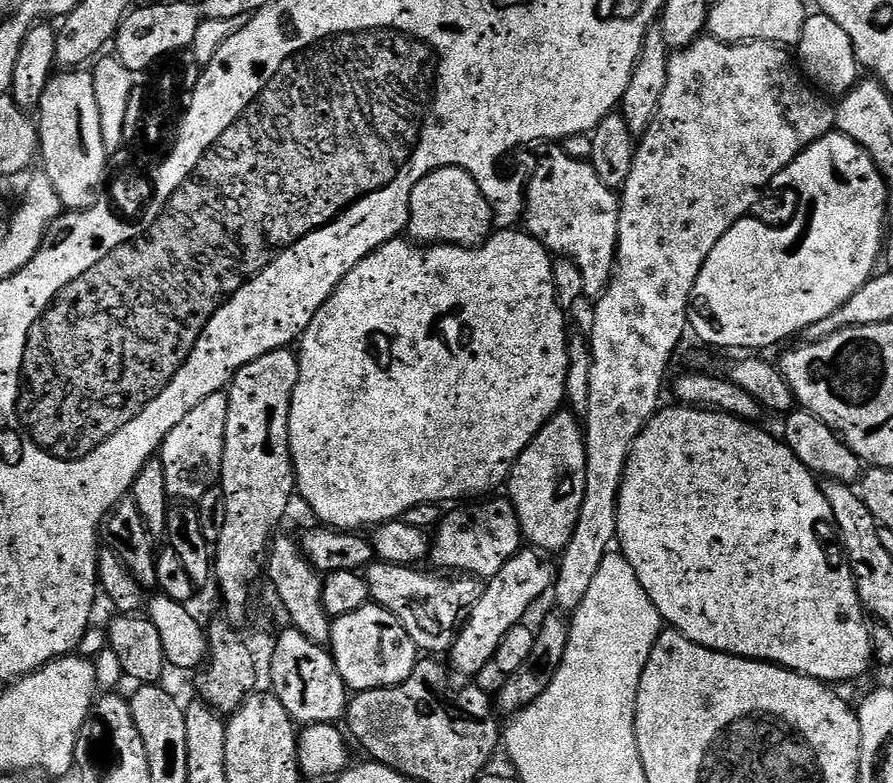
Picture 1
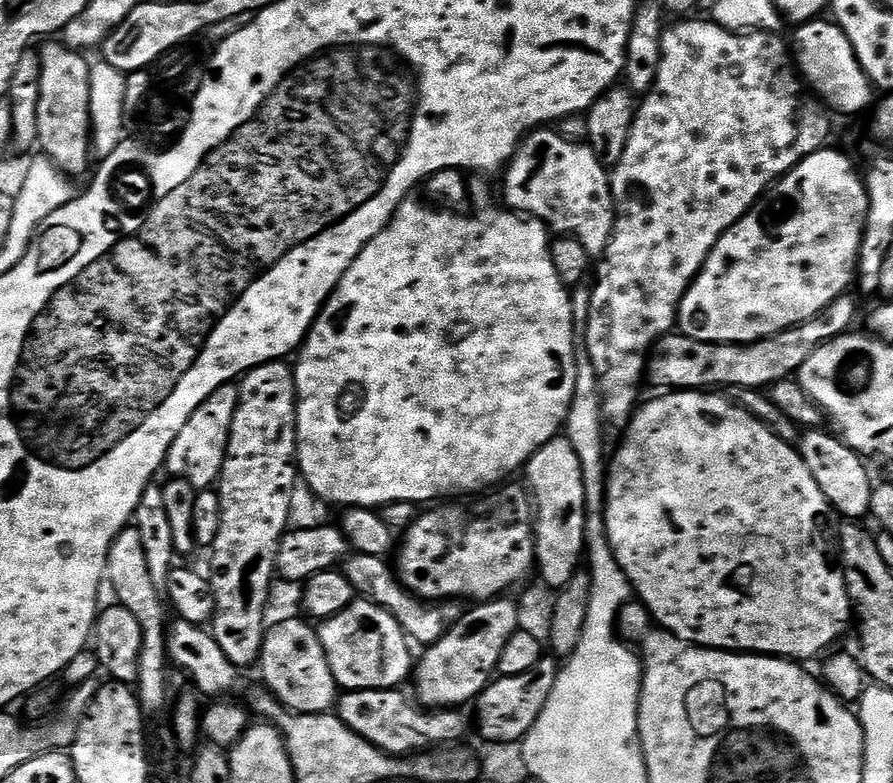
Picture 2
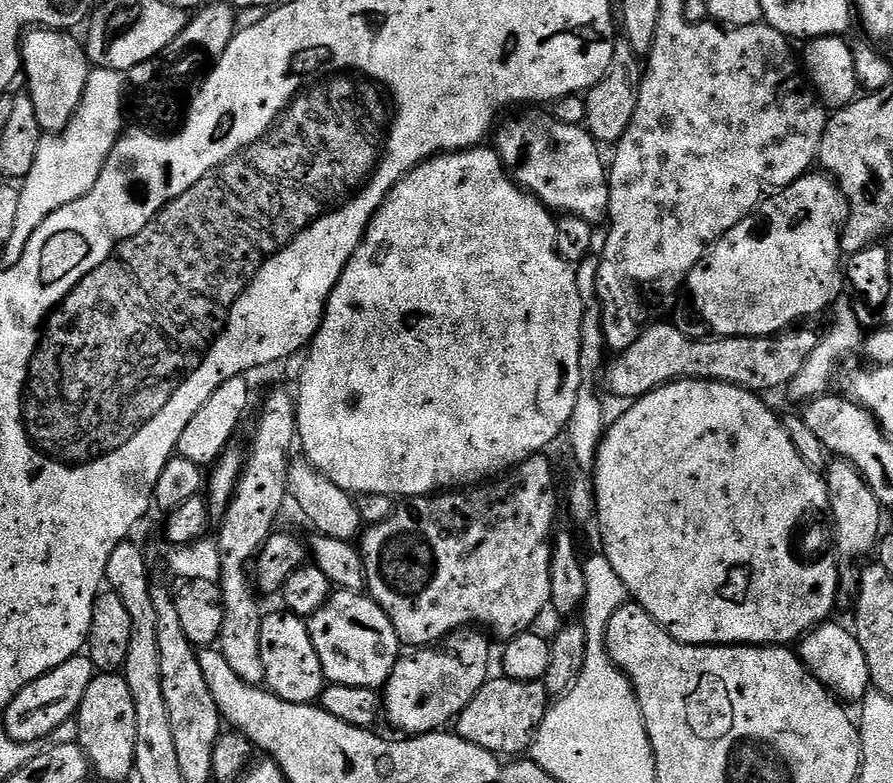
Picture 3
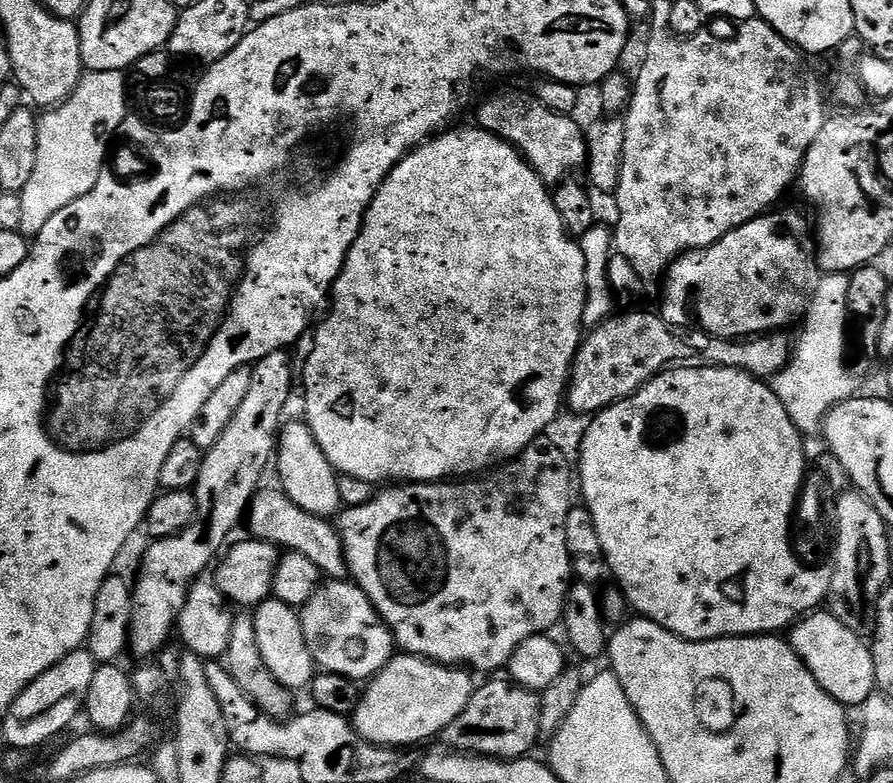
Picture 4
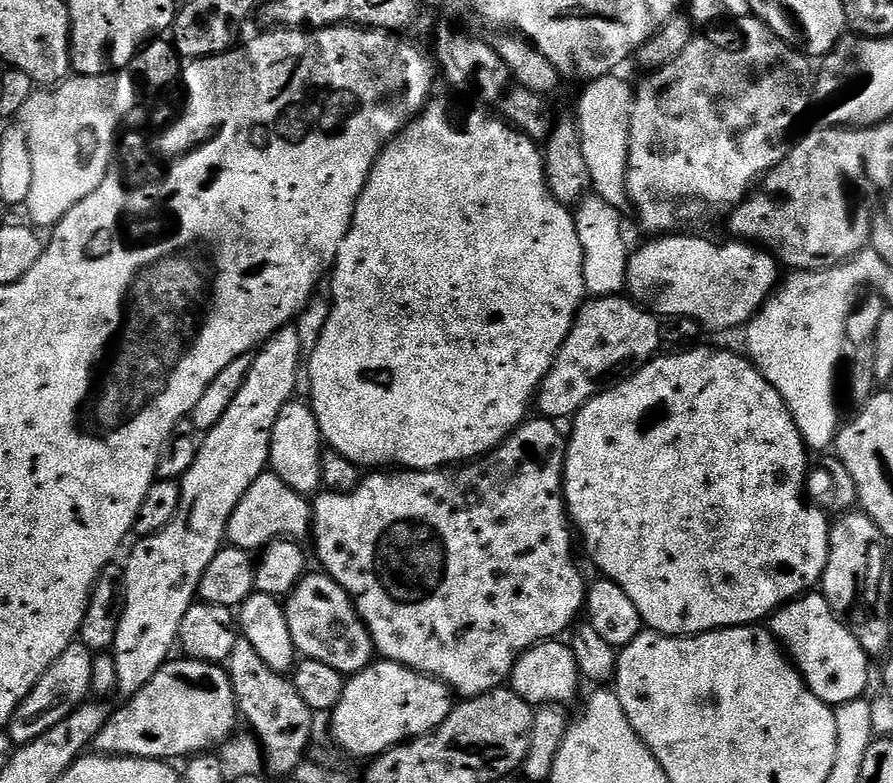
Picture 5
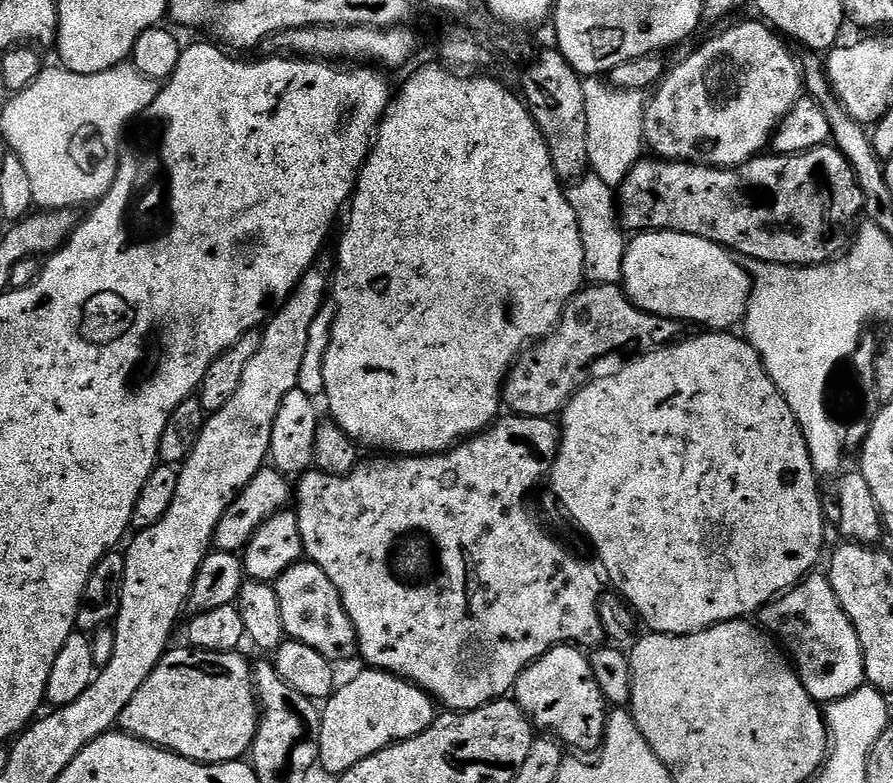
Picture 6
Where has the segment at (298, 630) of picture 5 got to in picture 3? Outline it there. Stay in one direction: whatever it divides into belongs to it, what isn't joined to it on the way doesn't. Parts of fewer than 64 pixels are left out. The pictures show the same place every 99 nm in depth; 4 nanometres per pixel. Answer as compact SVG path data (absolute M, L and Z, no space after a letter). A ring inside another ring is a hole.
M333 591L307 625L328 684L383 689L393 666L402 655L402 645L392 619L364 592Z

